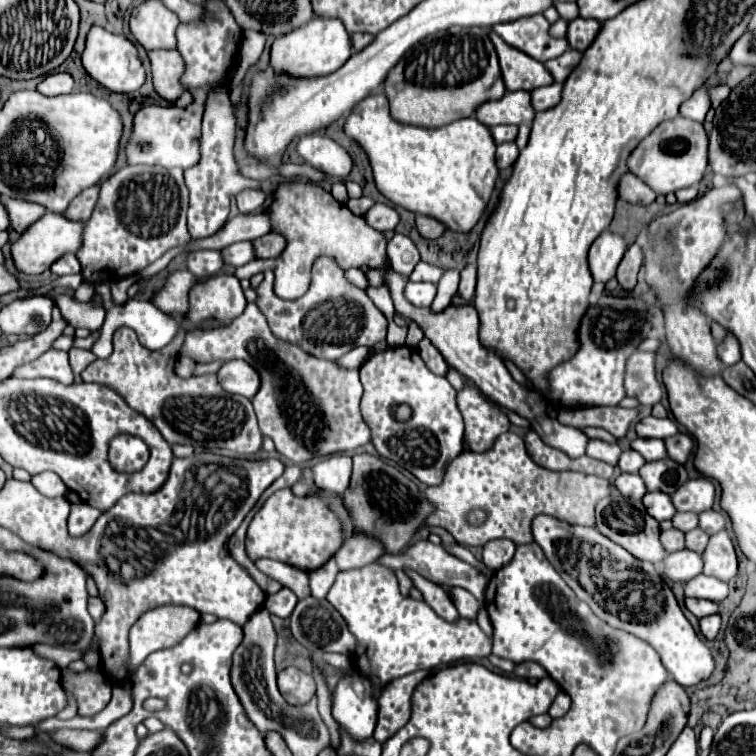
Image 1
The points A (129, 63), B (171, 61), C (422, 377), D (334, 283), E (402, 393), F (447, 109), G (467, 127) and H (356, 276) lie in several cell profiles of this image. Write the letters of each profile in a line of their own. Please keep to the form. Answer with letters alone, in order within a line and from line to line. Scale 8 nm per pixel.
A
B
C E
D
F
G
H

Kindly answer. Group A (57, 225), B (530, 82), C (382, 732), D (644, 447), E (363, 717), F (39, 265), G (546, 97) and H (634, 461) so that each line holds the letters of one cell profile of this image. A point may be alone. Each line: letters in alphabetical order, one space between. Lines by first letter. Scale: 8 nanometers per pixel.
A F
B
C
D
E
G
H

